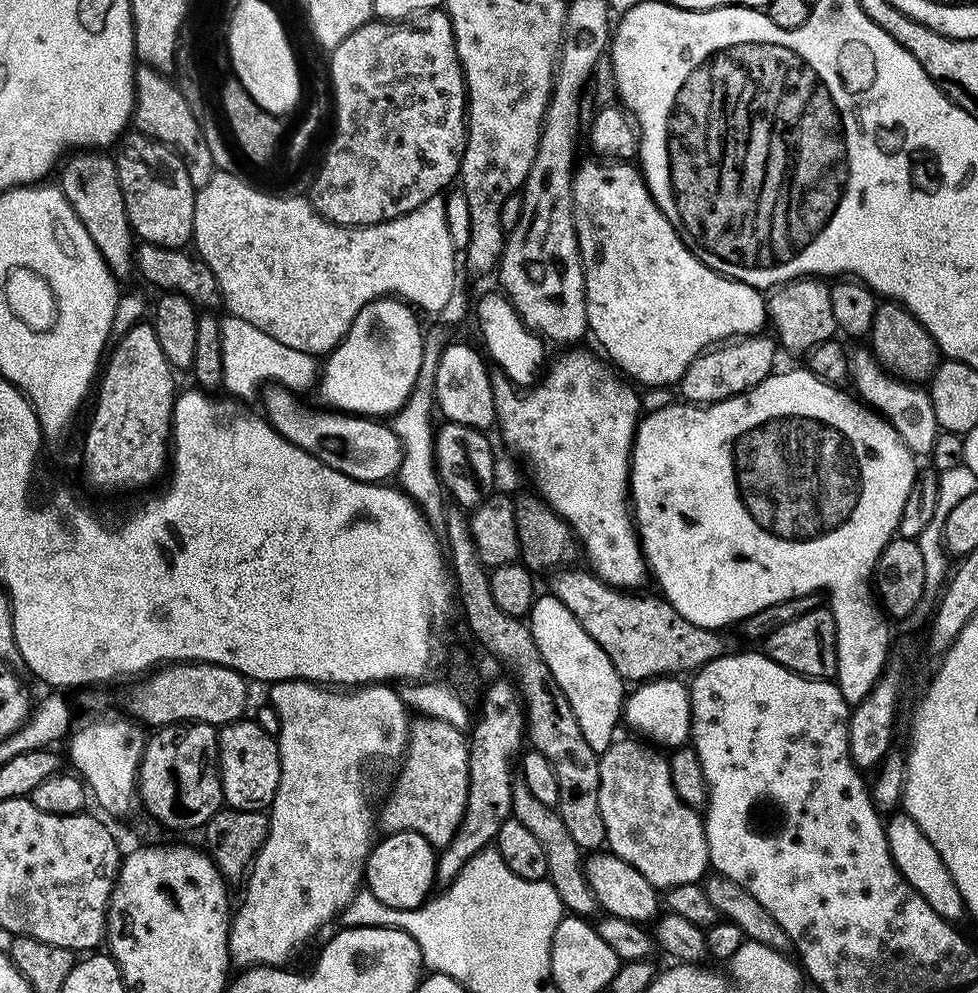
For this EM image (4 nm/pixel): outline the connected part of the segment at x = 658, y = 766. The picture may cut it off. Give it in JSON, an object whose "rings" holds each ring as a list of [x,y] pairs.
{"rings":[[[623,738],[613,741],[611,747],[600,756],[599,813],[602,814],[602,822],[606,827],[607,847],[634,866],[658,890],[667,890],[674,885],[699,883],[711,865],[703,817],[697,809],[686,806],[678,798],[673,779],[670,778],[667,757],[651,745],[640,742]]]}

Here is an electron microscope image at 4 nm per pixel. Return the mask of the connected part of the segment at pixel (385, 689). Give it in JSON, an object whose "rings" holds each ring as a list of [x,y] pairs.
{"rings":[[[277,680],[271,685],[268,692],[267,703],[277,712],[280,732],[278,743],[280,745],[280,781],[276,795],[270,801],[270,815],[268,816],[268,836],[264,844],[256,853],[256,859],[252,861],[250,871],[243,881],[244,897],[240,900],[240,909],[233,911],[230,916],[228,930],[228,954],[233,965],[240,964],[241,969],[259,968],[261,966],[284,966],[288,959],[319,930],[323,924],[335,921],[354,898],[354,894],[361,891],[362,881],[366,876],[368,853],[374,847],[372,831],[377,831],[378,816],[368,805],[368,776],[364,773],[364,767],[371,760],[396,760],[403,757],[408,746],[408,734],[410,731],[410,708],[404,700],[395,692],[393,685],[388,682],[378,684],[362,684],[349,687],[347,690],[333,690],[331,687],[314,684],[310,680]]]}

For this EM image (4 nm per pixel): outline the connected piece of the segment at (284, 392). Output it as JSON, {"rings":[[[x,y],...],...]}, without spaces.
{"rings":[[[269,385],[264,396],[265,417],[280,436],[317,457],[332,470],[338,470],[358,482],[379,484],[400,471],[400,440],[387,423],[376,418],[343,414],[336,410],[302,408],[299,397],[283,385]]]}

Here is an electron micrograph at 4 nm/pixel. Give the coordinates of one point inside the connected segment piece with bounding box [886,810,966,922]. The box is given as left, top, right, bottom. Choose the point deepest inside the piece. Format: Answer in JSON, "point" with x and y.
{"point":[914,854]}

